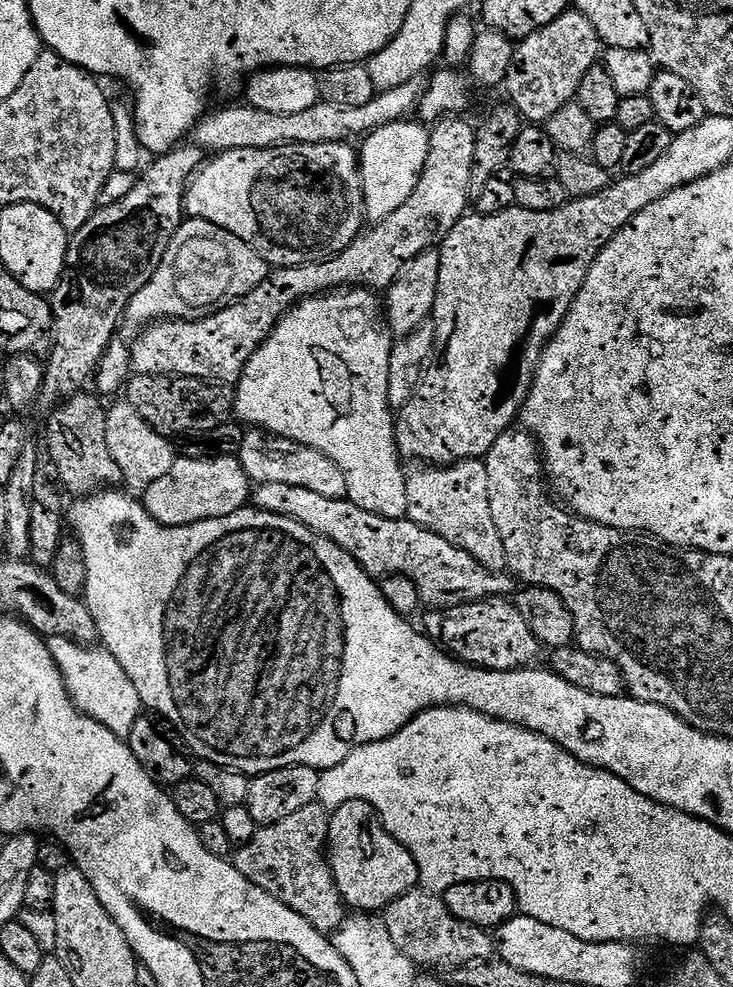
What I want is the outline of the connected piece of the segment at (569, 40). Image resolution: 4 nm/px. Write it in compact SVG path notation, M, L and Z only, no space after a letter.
M569 10L554 22L523 37L515 45L502 88L503 91L508 91L507 103L525 121L533 120L534 123L543 125L554 114L558 114L558 110L577 99L585 74L598 64L601 48L596 31L597 25L583 11Z

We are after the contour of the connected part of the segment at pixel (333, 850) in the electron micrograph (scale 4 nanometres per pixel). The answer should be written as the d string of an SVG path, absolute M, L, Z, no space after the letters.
M360 800L346 802L329 815L326 859L339 899L364 914L379 913L420 884L412 856L360 856Z

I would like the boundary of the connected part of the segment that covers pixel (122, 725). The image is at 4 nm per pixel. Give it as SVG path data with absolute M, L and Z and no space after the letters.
M61 636L51 637L46 645L60 671L67 696L76 709L108 728L114 735L128 737L134 722L142 715L142 705L134 682L130 682L120 663L103 647L92 648L96 646L85 646L80 642L71 644Z

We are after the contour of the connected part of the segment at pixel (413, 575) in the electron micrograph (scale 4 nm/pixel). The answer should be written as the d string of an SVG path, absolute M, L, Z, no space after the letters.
M360 508L362 550L368 548L370 542L376 578L404 576L412 580L419 596L419 603L429 609L453 608L459 604L471 604L474 600L508 598L513 595L514 580L507 571L491 572L466 550L446 542L446 538L418 526L413 520L391 520Z

